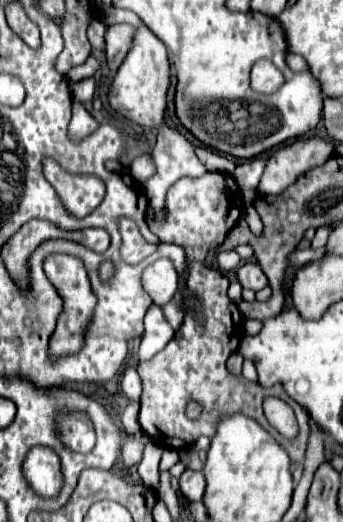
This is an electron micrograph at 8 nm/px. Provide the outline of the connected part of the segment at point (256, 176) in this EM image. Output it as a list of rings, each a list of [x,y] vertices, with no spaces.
[[[256,157],[256,159],[252,159],[252,161],[244,163],[244,165],[238,165],[234,169],[232,177],[236,179],[236,183],[240,187],[256,187],[258,181],[260,181],[260,175],[264,171],[264,167],[266,167],[266,161],[260,159],[260,157]]]

